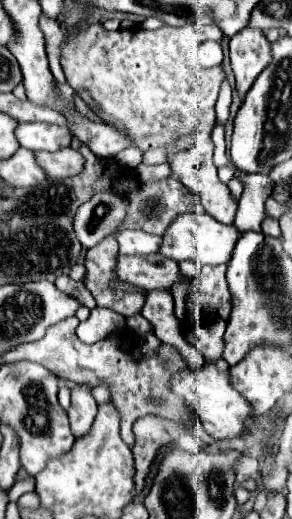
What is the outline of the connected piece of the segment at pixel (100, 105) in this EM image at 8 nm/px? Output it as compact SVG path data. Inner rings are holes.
M90 24L80 28L80 32L66 32L64 34L64 48L62 48L62 70L66 74L68 84L74 88L74 92L104 120L110 122L122 130L134 140L134 144L140 150L150 150L158 146L172 144L180 136L186 134L198 134L196 142L190 150L170 154L168 162L172 168L172 174L192 192L200 198L206 212L214 216L218 222L232 224L238 202L232 198L230 188L220 182L216 174L216 166L212 162L214 154L214 142L210 138L210 132L214 128L216 120L216 98L220 92L220 82L224 76L222 66L216 68L204 68L200 62L200 46L207 41L221 42L224 37L218 26L200 26L200 24L184 24L184 26L162 26L158 30L142 30L142 28L124 28L116 32L108 32L102 24Z

